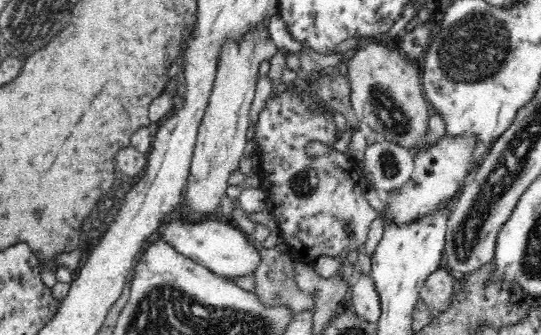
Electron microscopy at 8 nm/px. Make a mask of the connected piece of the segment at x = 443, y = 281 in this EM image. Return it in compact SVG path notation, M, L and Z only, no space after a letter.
M439 268L433 270L426 278L421 297L431 310L439 312L450 306L450 296L452 294L452 274L445 269Z

